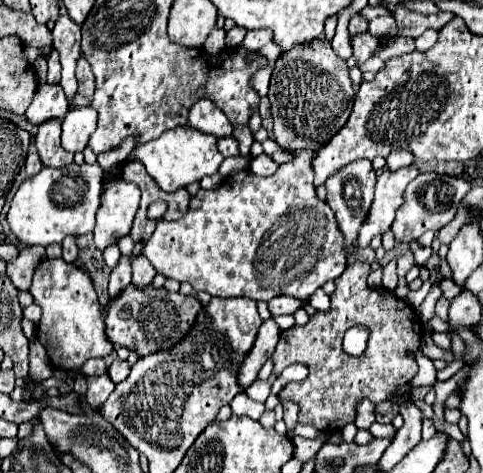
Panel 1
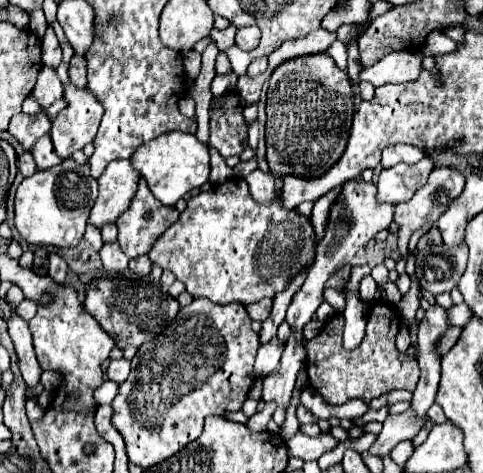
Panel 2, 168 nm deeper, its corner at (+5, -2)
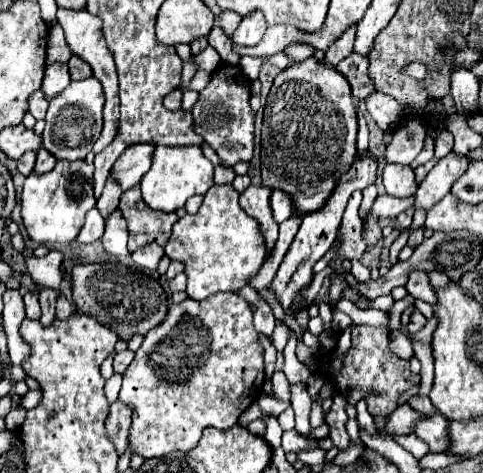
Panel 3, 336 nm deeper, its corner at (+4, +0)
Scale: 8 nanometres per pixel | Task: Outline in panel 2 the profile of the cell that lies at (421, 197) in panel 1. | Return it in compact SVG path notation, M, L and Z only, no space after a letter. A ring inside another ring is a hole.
M436 167L426 185L416 191L416 195L406 201L406 203L400 203L396 205L394 209L394 221L398 223L398 249L402 255L408 253L408 243L410 243L410 237L424 225L424 223L432 223L436 225L436 219L440 219L440 215L450 207L452 199L456 199L456 195L460 195L460 191L464 189L464 175L458 173L458 171L452 171L452 169L446 169L446 167Z

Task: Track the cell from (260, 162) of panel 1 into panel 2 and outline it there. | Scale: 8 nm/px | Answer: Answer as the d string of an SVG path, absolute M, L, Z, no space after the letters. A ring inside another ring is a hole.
M254 169L248 177L246 177L248 185L250 185L250 195L258 201L258 203L268 203L274 197L274 175L270 171L262 171L262 169Z

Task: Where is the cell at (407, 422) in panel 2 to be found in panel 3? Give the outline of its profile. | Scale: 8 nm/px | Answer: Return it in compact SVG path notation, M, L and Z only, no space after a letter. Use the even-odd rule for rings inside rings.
M435 413L433 417L427 417L417 423L415 433L429 445L431 453L443 453L449 449L449 439L445 437L449 427L449 419L441 417L441 413Z

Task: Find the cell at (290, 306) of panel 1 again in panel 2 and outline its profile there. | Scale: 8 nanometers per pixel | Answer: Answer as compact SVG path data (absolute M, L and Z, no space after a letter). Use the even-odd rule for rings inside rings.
M260 299L258 303L250 303L250 305L246 305L246 311L248 311L250 319L264 321L268 317L268 311L272 311L272 299Z

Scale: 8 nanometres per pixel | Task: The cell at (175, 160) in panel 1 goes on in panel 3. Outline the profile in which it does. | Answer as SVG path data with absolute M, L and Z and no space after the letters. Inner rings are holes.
M157 145L155 153L153 153L153 165L143 175L139 187L143 193L143 201L151 209L171 213L171 211L183 207L189 197L205 195L213 187L213 163L209 159L205 159L205 155L201 153L201 147L197 147L197 145L193 145L193 147Z

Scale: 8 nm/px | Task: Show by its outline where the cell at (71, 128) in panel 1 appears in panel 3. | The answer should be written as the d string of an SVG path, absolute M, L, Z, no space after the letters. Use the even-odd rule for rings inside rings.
M95 77L71 81L69 87L59 93L51 103L45 119L43 147L57 159L85 159L93 149L93 143L101 135L101 113L103 113L103 87Z

